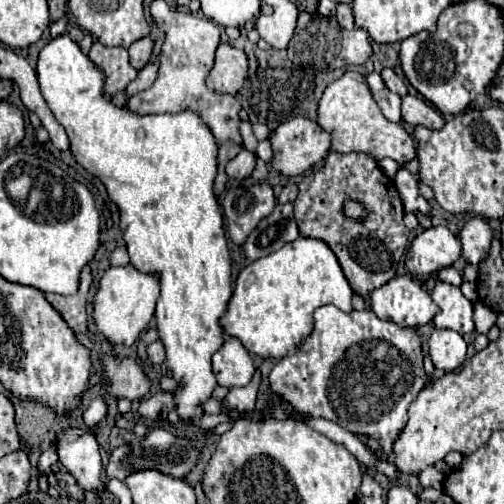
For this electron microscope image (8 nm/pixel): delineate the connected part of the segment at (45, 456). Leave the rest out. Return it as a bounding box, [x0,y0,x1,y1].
[38,447,58,492]

